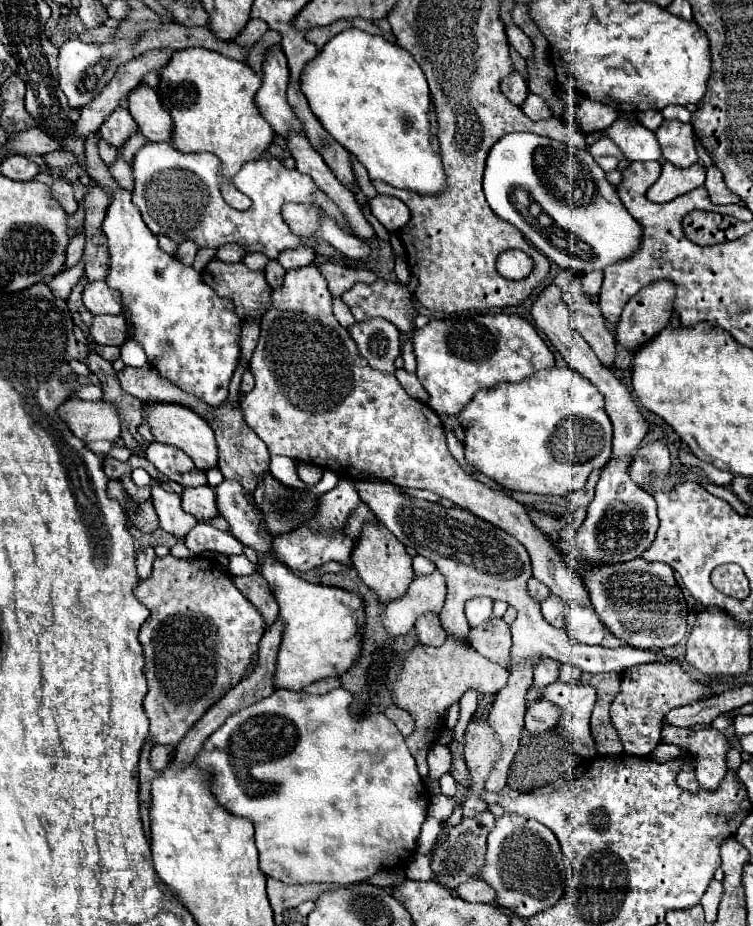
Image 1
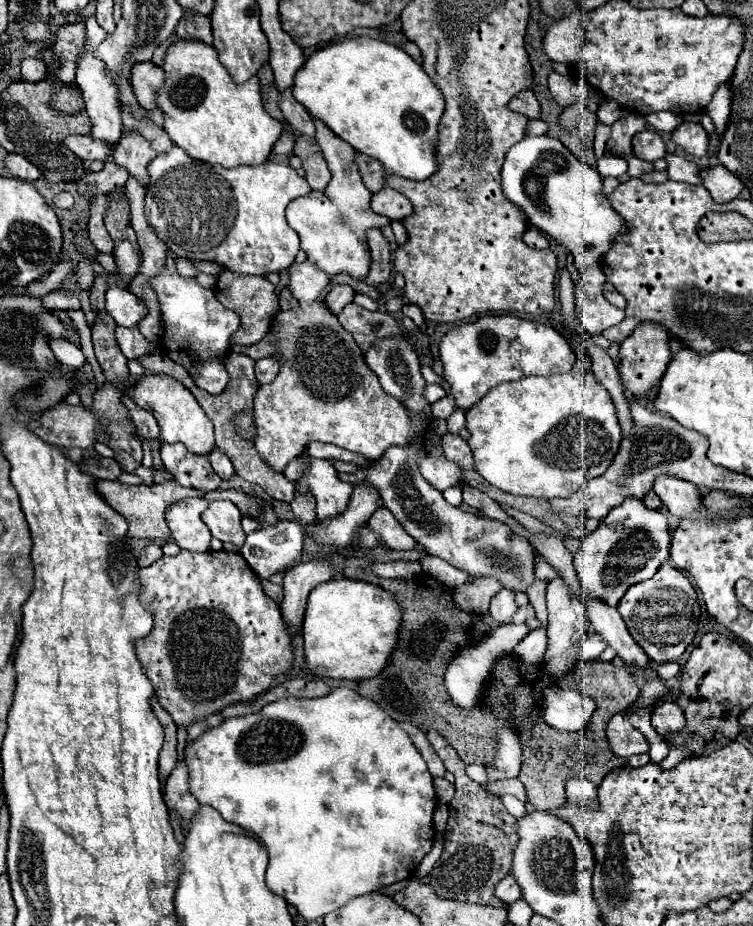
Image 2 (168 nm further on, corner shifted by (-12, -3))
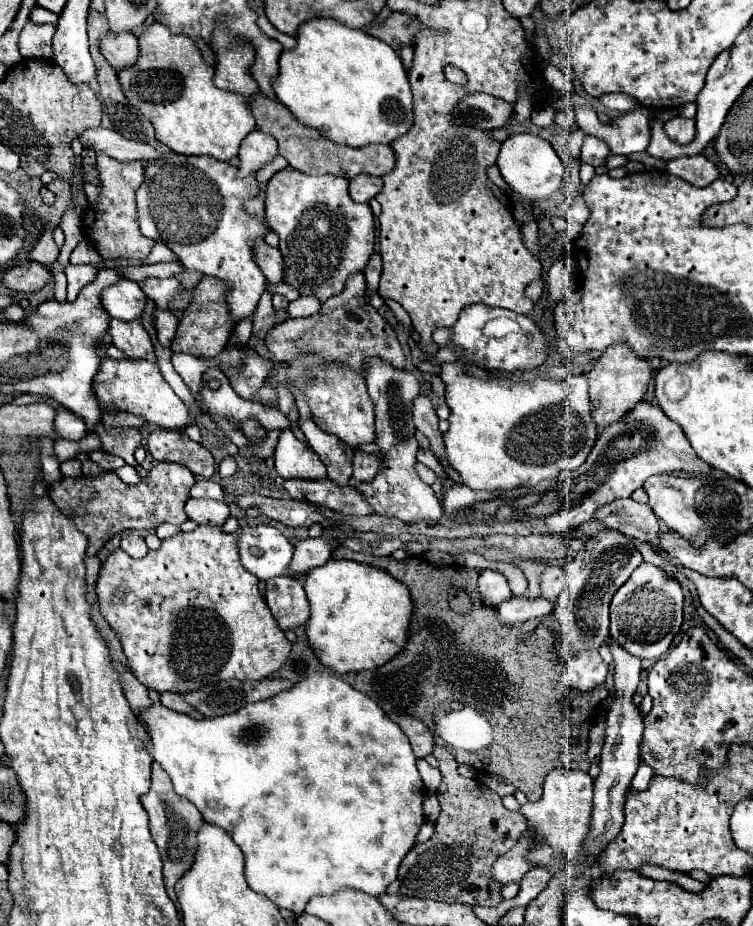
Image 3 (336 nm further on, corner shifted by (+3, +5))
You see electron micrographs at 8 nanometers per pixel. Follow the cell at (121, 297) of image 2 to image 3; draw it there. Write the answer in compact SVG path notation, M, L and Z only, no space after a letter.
M121 279L119 283L107 287L101 295L101 303L111 317L135 321L141 319L141 313L147 305L147 297L141 291L139 283L131 279Z

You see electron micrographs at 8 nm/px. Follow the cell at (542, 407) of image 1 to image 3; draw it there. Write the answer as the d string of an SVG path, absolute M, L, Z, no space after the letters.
M461 361L441 363L445 399L451 409L449 429L443 433L449 465L473 491L497 491L515 487L535 487L545 479L555 479L565 469L577 469L597 441L597 429L589 409L589 383L585 373L563 381L535 379L531 383L483 381L467 375Z

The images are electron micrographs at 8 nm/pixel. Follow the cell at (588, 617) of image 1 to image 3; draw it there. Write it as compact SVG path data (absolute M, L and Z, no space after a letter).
M583 651L577 659L566 666L566 673L561 678L562 683L569 689L576 689L579 693L589 693L591 689L605 683L609 673L609 665L599 657L597 651Z

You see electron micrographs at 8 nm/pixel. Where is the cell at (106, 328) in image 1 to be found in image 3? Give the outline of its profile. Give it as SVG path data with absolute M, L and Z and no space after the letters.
M111 319L109 325L111 343L121 349L129 359L145 359L153 351L153 341L141 321Z

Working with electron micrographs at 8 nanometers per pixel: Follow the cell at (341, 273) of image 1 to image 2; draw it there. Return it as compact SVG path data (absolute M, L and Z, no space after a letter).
M334 285L328 295L326 295L326 303L328 307L338 315L342 313L342 309L354 299L354 289L350 285Z

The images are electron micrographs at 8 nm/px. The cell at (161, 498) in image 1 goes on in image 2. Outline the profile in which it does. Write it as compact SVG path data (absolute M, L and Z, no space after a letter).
M182 499L168 507L166 523L172 531L172 539L188 551L208 551L210 545L210 531L202 523L200 515L208 507L208 501L198 499Z

